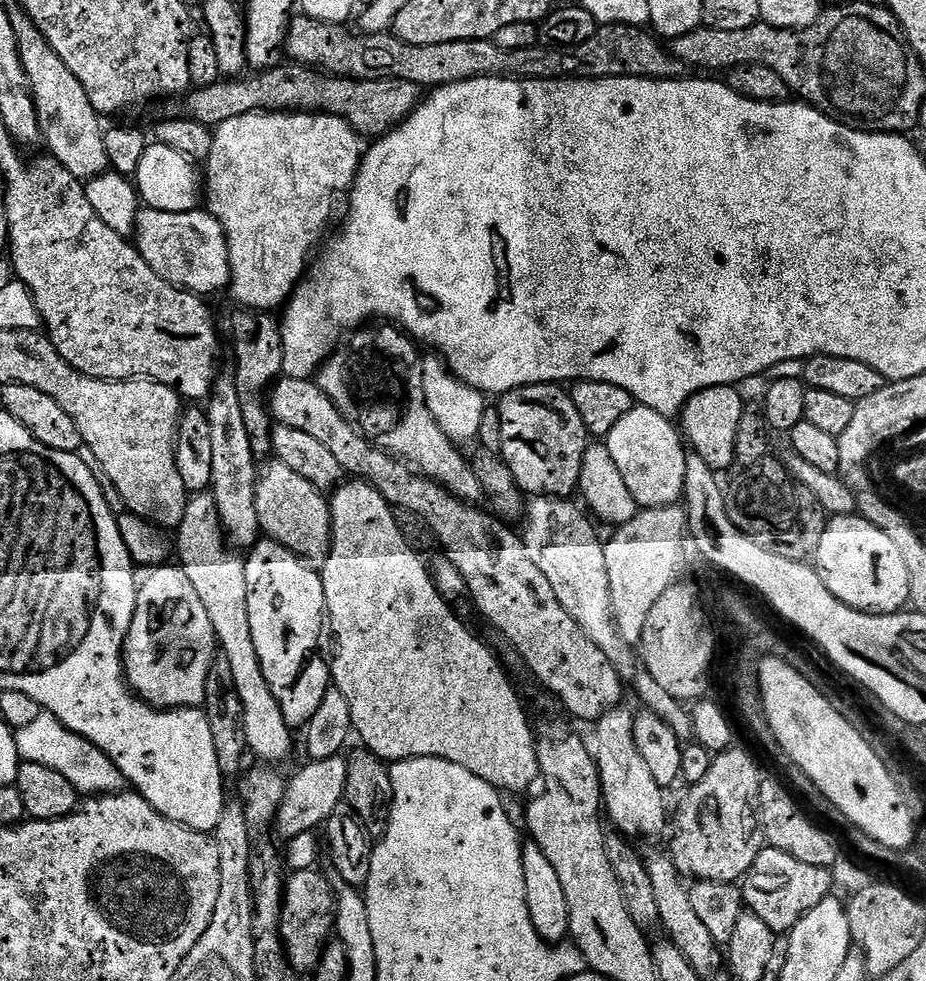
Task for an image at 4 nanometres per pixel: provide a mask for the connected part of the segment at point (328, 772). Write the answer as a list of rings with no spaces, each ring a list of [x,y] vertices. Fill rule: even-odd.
[[[343,755],[331,756],[325,760],[313,759],[312,764],[297,770],[287,781],[284,788],[282,806],[278,806],[278,814],[274,825],[275,835],[280,835],[284,842],[293,840],[295,836],[312,834],[316,827],[327,825],[330,814],[338,805],[345,803],[344,791],[348,777],[348,761]]]

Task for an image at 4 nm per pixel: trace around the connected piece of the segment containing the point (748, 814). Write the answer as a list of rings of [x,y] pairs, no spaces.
[[[733,746],[728,748],[726,751],[719,753],[713,759],[712,765],[710,766],[709,773],[706,774],[705,778],[697,784],[691,785],[687,789],[689,791],[684,796],[684,801],[680,804],[680,809],[675,809],[674,812],[674,828],[676,824],[676,833],[672,836],[672,848],[670,847],[670,855],[674,866],[680,871],[681,876],[685,878],[691,878],[696,882],[707,882],[710,884],[736,884],[737,882],[743,881],[744,876],[750,870],[750,866],[754,866],[754,858],[758,858],[758,854],[762,849],[766,847],[766,841],[764,838],[764,827],[760,821],[760,781],[762,779],[762,773],[756,769],[756,760],[747,752],[744,748],[739,746]]]

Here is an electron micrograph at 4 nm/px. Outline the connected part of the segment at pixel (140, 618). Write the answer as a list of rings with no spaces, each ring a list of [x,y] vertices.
[[[160,566],[136,589],[136,609],[128,637],[124,639],[124,675],[128,687],[141,700],[153,708],[200,708],[206,698],[206,674],[210,674],[212,659],[218,654],[214,626],[210,626],[210,614],[202,606],[202,598],[194,591],[190,578],[179,566]]]

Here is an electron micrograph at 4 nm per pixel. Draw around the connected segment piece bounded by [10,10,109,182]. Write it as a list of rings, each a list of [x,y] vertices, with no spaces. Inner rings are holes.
[[[10,11],[10,22],[14,26],[14,34],[18,34],[18,50],[22,66],[26,66],[26,78],[30,78],[30,90],[34,94],[34,106],[38,110],[40,134],[43,143],[48,143],[47,151],[52,159],[70,170],[70,174],[74,174],[74,178],[81,182],[90,181],[109,171],[104,145],[105,129],[100,128],[102,116],[94,110],[90,98],[86,98],[82,82],[78,82],[70,66],[66,66],[66,62],[62,62],[62,58],[54,54],[54,50],[34,26],[27,12]]]

